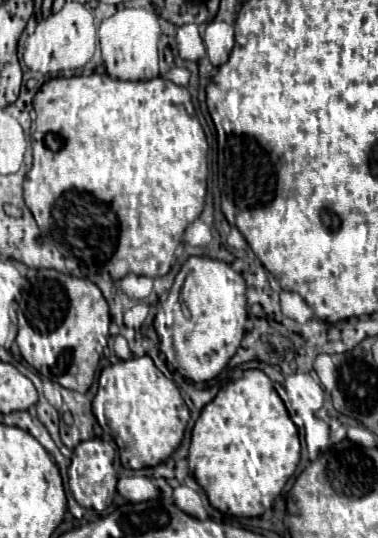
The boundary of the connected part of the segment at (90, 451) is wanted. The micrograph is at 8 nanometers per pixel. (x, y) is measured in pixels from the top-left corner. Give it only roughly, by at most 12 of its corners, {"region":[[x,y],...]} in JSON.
{"region":[[101,438],[73,450],[69,488],[105,510],[118,481],[116,448]]}

